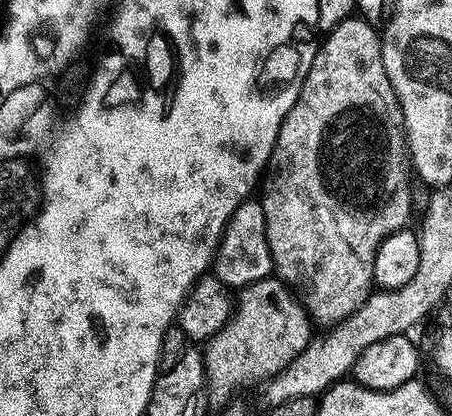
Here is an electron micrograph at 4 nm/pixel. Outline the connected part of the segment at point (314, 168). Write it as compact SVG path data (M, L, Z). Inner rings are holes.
M350 16L324 35L318 52L313 57L311 68L301 81L299 96L279 128L279 136L275 140L275 148L269 157L267 173L263 178L263 189L260 191L262 194L259 194L263 216L267 220L267 244L273 257L276 277L293 291L310 319L316 325L318 322L321 326L327 326L325 328L333 328L345 321L374 293L373 269L379 248L397 230L406 229L408 222L405 221L409 218L409 190L403 183L397 182L396 172L389 170L389 154L385 151L385 126L373 115L373 86L389 86L389 77L385 75L385 65L381 59L381 39L378 31L373 30L376 29L361 16Z

